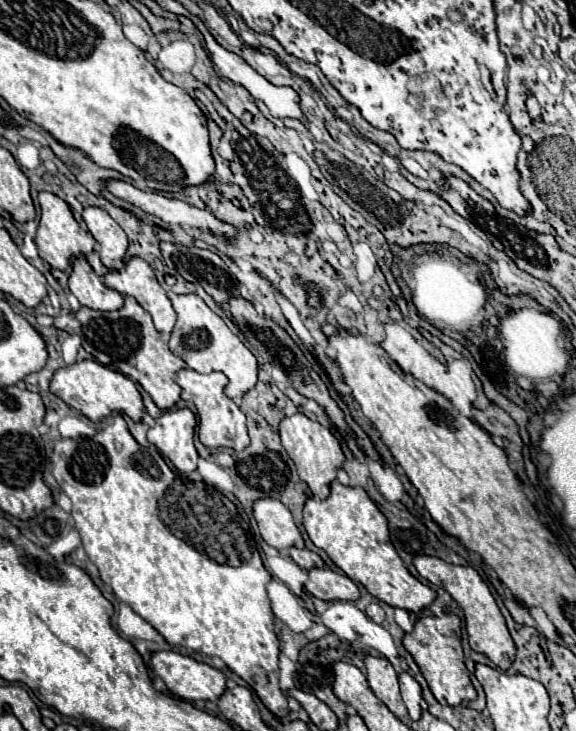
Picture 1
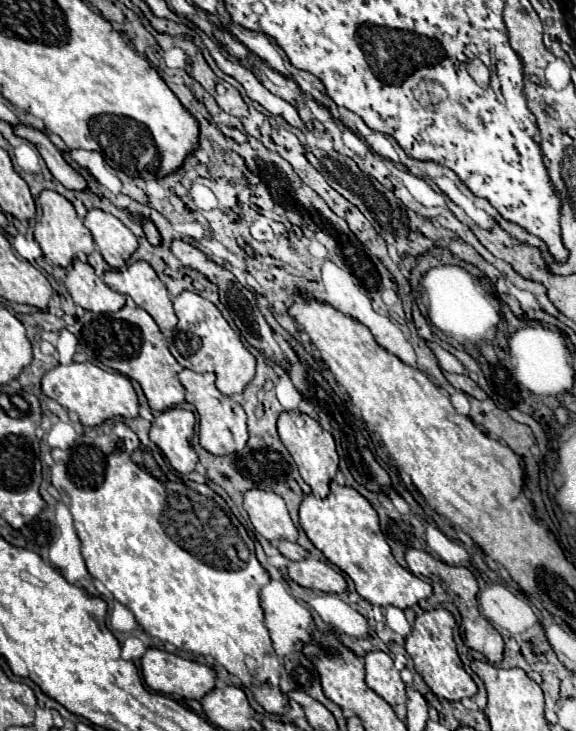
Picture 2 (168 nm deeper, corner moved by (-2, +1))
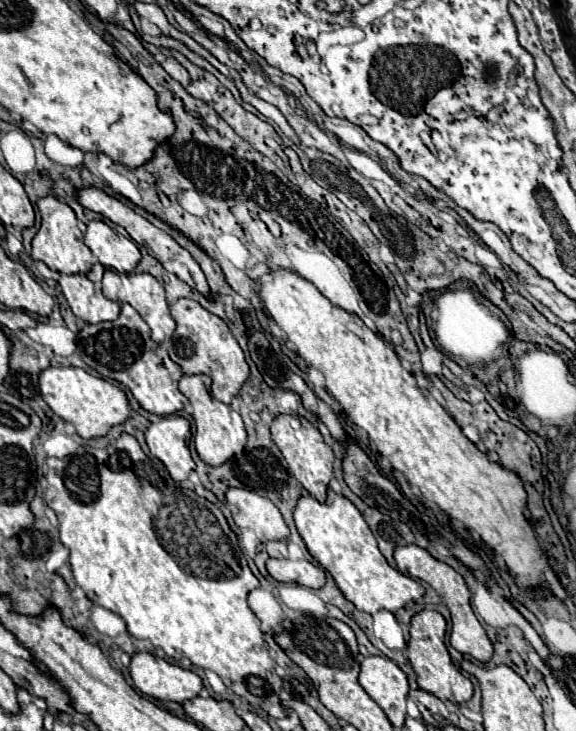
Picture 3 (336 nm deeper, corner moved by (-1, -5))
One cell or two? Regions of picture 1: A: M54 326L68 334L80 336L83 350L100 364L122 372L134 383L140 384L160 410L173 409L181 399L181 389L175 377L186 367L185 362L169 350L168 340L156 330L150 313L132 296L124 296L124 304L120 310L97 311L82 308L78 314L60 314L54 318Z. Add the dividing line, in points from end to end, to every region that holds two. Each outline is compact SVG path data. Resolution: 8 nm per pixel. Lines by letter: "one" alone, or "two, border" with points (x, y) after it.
A: one

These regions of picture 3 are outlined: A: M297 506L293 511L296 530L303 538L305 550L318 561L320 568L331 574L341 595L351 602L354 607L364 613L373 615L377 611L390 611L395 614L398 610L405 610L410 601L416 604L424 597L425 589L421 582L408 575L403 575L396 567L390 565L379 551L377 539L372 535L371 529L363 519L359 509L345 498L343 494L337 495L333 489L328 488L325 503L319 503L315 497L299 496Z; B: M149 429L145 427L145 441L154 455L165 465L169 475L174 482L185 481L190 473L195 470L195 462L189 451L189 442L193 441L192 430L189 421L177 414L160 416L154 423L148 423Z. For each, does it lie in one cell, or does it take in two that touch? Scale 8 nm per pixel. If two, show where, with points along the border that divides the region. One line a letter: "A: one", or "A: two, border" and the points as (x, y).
A: one
B: one

